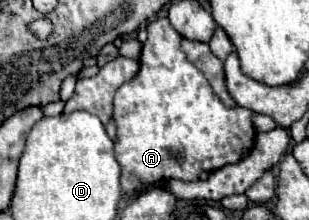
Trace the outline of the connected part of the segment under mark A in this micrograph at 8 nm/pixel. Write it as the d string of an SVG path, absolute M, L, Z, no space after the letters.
M156 18L148 24L148 40L142 44L138 74L122 84L114 96L116 120L116 158L122 166L122 192L128 196L138 184L152 184L154 180L184 180L196 182L200 172L214 172L226 164L238 164L254 146L256 128L252 122L254 110L242 106L224 106L214 94L206 76L186 58L180 48L180 34L172 28L168 18Z

